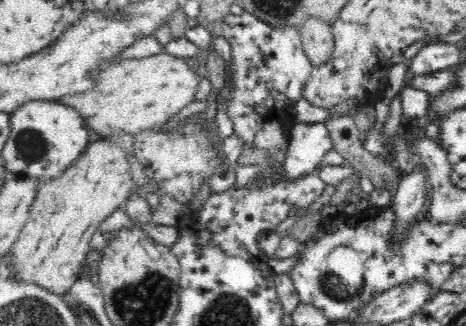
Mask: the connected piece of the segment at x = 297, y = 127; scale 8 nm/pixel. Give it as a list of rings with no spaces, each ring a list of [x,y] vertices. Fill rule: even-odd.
[[[297,123],[293,126],[282,166],[288,181],[314,175],[324,154],[332,150],[332,140],[324,123]]]

